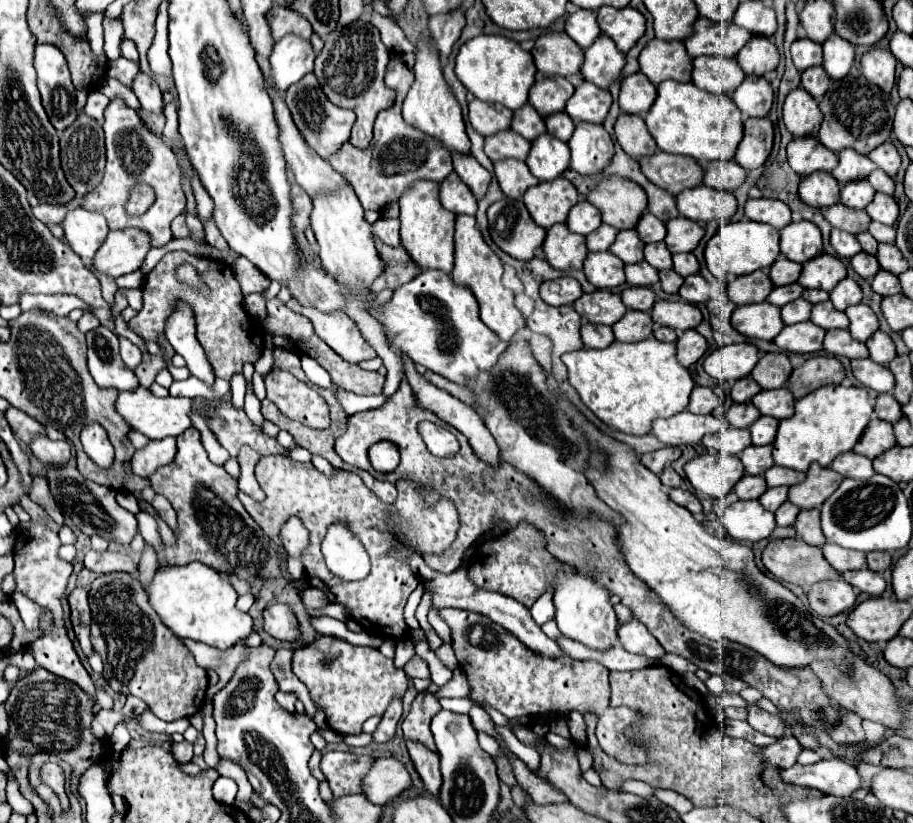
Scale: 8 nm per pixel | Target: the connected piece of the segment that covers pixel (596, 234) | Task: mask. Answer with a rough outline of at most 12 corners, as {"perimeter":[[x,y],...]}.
{"perimeter":[[602,224],[586,236],[590,252],[608,250],[616,228]]}

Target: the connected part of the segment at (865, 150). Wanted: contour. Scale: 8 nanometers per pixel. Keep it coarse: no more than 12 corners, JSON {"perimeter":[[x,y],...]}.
{"perimeter":[[858,76],[832,82],[818,140],[870,154],[890,138],[894,106]]}

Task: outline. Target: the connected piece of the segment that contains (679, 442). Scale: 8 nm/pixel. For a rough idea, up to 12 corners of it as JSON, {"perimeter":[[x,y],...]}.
{"perimeter":[[680,412],[656,418],[652,434],[666,446],[688,446],[726,428],[726,420]]}

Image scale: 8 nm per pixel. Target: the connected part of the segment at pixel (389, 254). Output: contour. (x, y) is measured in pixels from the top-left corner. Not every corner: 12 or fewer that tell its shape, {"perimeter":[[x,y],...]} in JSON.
{"perimeter":[[404,248],[376,250],[384,262],[382,274],[370,284],[372,292],[398,288],[420,274]]}

